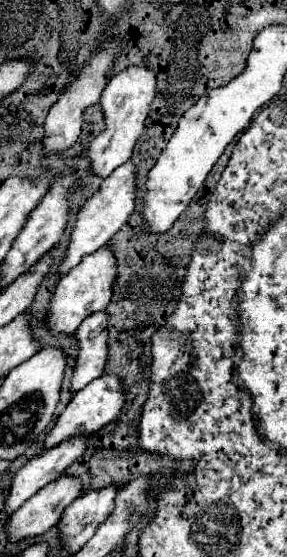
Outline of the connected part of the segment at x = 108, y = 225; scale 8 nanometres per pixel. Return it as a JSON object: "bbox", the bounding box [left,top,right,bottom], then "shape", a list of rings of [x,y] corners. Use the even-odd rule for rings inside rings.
{"bbox":[59,161,137,275],"shape":[[[133,161],[123,163],[121,167],[117,167],[103,183],[99,193],[95,193],[93,197],[89,197],[89,201],[81,207],[77,221],[73,225],[71,231],[71,245],[69,245],[69,253],[63,259],[59,271],[61,275],[65,275],[69,269],[73,269],[75,265],[79,265],[79,261],[85,255],[95,253],[99,247],[107,245],[109,239],[127,223],[129,215],[135,211],[135,199],[137,199],[137,175],[135,175],[137,165]]]}

